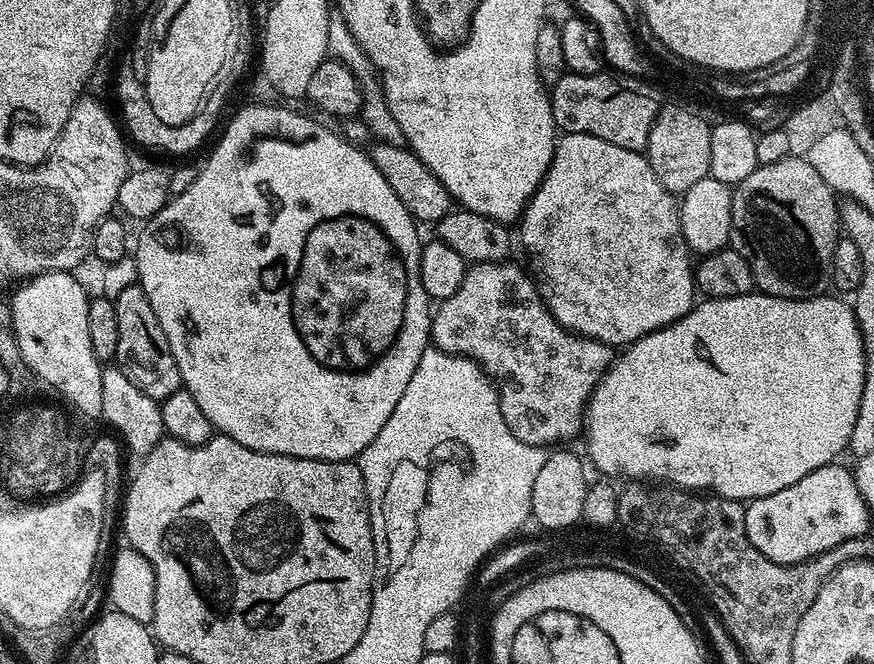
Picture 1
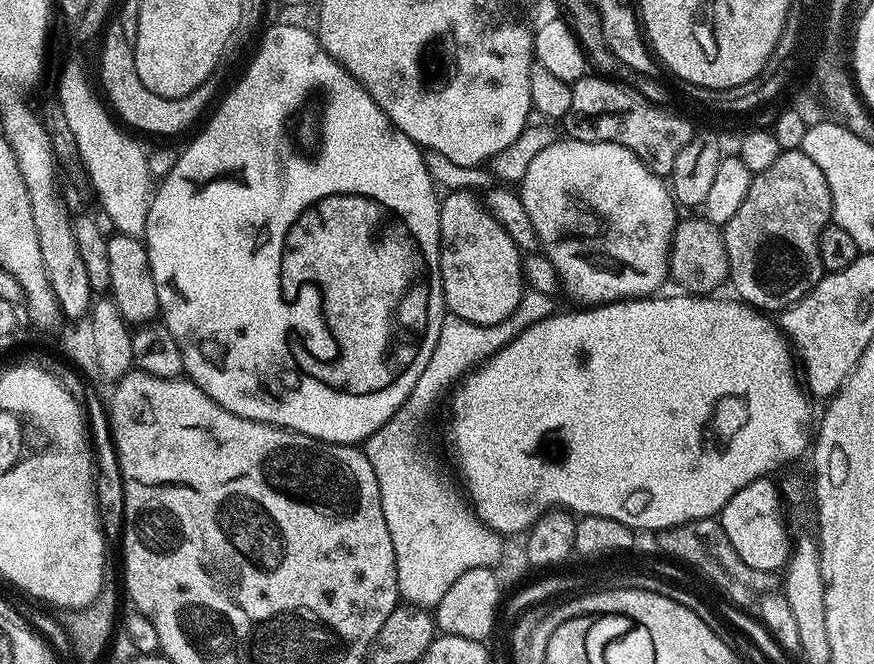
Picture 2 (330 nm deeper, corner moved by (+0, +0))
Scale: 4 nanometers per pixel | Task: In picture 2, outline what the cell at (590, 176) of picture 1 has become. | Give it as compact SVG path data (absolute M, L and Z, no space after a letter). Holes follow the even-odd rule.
M559 138L546 150L535 155L534 162L531 162L524 180L518 184L518 195L522 206L526 206L526 214L530 214L530 222L534 222L534 230L540 239L543 255L548 256L550 262L554 262L554 266L560 271L562 284L567 292L569 290L572 295L584 300L580 302L585 305L595 306L629 298L648 298L657 291L655 288L664 279L666 281L669 279L668 250L672 244L672 234L676 231L678 223L678 215L676 216L678 208L672 199L669 185L661 177L653 175L630 150L610 142L582 142L571 138Z

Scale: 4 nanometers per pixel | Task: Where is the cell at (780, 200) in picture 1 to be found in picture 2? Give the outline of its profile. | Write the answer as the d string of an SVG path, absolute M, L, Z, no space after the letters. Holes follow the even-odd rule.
M803 150L781 151L780 156L774 158L774 162L770 167L753 175L752 181L750 182L750 190L746 190L746 198L742 198L742 206L738 206L734 218L730 218L730 222L726 222L722 226L724 241L726 242L726 254L728 255L728 275L730 277L730 284L736 287L737 293L735 292L735 295L743 303L757 310L763 310L768 314L779 313L781 310L790 307L791 304L797 304L826 275L822 266L822 254L818 254L818 238L822 234L824 227L831 220L832 195L830 194L830 186L826 182L826 174L822 170L818 170L818 165Z

